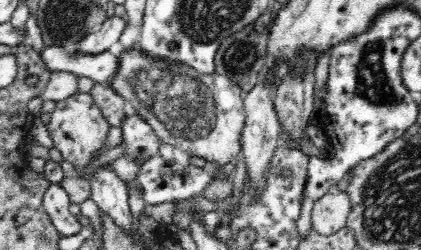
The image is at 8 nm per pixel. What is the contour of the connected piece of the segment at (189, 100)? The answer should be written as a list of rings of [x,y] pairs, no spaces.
[[[138,47],[126,50],[119,56],[119,66],[111,81],[112,88],[123,98],[131,101],[137,115],[142,116],[154,129],[156,136],[163,144],[170,144],[188,153],[190,158],[197,157],[207,162],[226,165],[240,157],[242,129],[245,125],[244,91],[228,77],[220,74],[202,75],[188,65],[152,60],[146,58]]]

